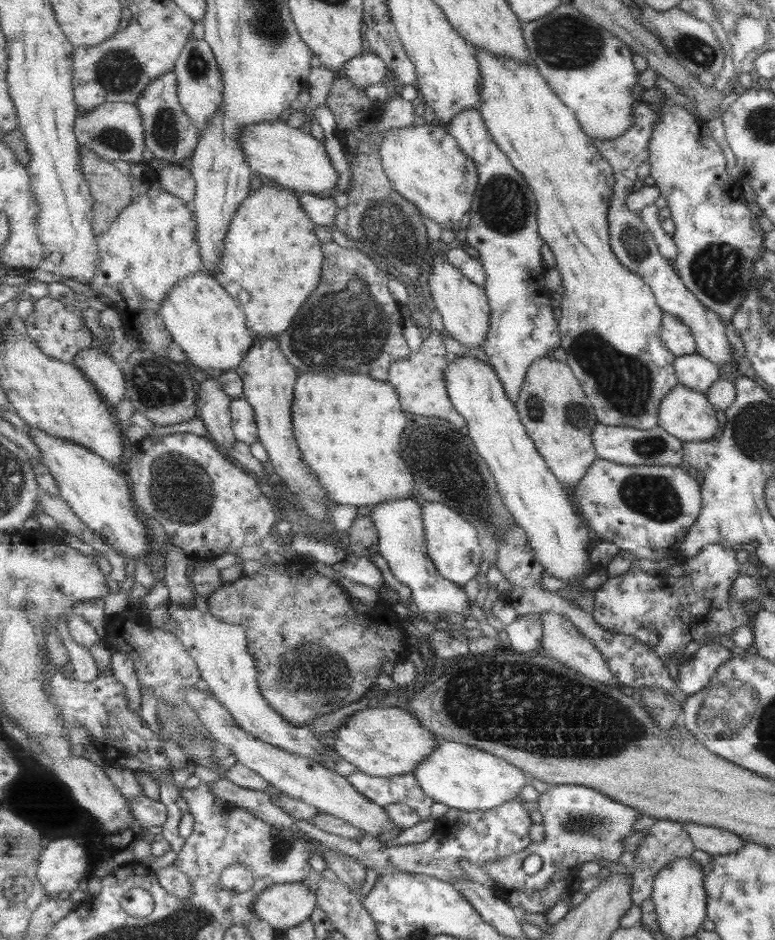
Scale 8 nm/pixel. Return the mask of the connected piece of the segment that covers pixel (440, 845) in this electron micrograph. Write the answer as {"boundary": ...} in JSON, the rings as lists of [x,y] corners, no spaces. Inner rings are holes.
{"boundary":[[[516,797],[505,805],[490,810],[467,811],[451,808],[450,811],[437,821],[433,835],[422,843],[406,844],[388,847],[377,838],[359,836],[358,838],[344,838],[337,834],[326,832],[318,828],[314,822],[304,818],[295,818],[296,824],[304,832],[323,842],[325,849],[338,851],[356,858],[367,869],[375,870],[379,875],[401,873],[429,874],[440,880],[452,883],[456,879],[468,879],[466,872],[460,869],[458,860],[466,858],[484,871],[488,871],[488,864],[504,862],[512,858],[513,854],[521,853],[533,844],[530,836],[530,826],[534,824],[530,810],[522,804],[524,799]]]}

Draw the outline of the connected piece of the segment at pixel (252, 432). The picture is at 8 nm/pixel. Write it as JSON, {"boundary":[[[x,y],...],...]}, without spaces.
{"boundary":[[[233,399],[233,429],[237,440],[247,442],[250,446],[260,441],[259,422],[257,421],[257,411],[254,410],[253,403],[248,399]]]}

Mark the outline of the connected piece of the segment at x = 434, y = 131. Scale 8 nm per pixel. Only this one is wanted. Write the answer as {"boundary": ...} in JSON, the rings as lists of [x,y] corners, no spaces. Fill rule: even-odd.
{"boundary":[[[443,123],[434,126],[394,130],[382,144],[384,169],[395,189],[410,199],[424,215],[439,222],[444,230],[453,230],[470,214],[476,200],[480,174],[477,163],[461,148],[459,141]]]}

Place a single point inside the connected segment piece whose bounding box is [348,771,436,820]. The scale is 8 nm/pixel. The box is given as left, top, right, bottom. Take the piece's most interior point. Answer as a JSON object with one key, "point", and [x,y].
{"point":[407,788]}

